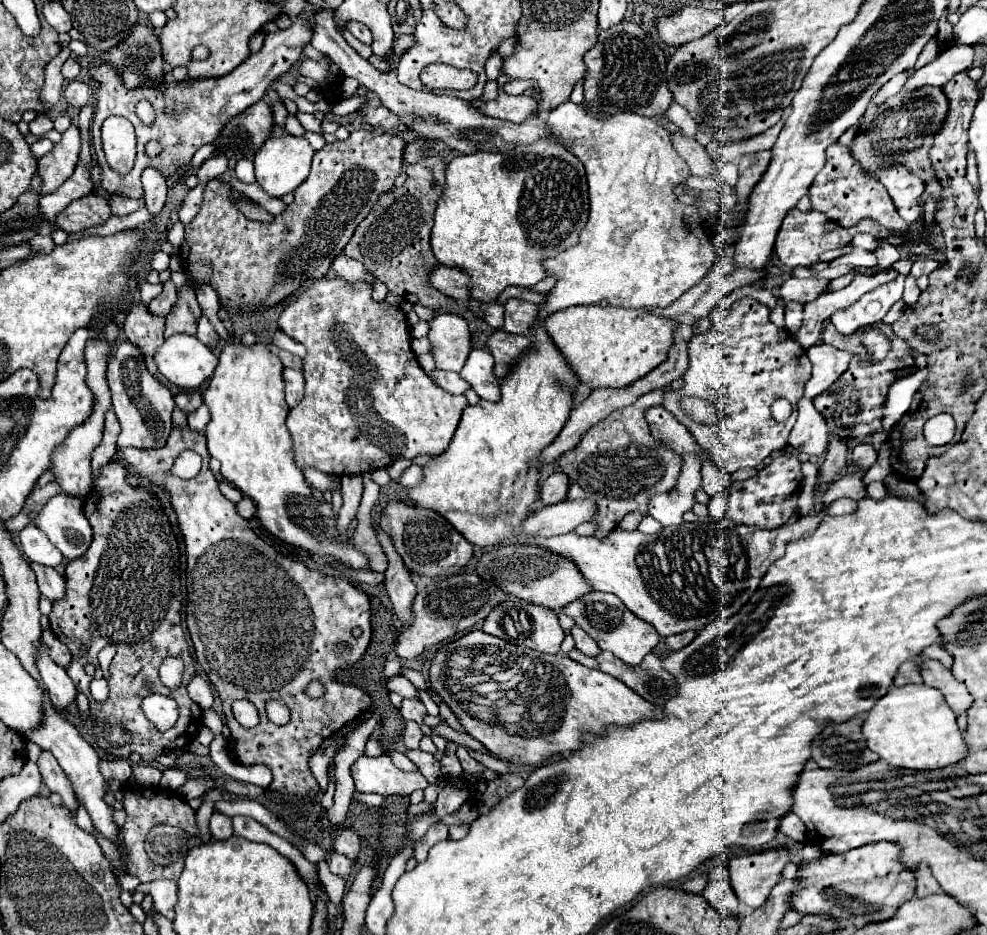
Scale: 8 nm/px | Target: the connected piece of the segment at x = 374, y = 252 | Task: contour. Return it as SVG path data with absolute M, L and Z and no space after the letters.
M425 156L417 164L407 166L407 182L401 188L385 192L367 218L357 226L343 254L363 262L391 294L411 304L431 306L443 312L457 312L455 300L447 298L429 284L429 272L437 260L429 246L433 214L445 186L445 162L439 156Z

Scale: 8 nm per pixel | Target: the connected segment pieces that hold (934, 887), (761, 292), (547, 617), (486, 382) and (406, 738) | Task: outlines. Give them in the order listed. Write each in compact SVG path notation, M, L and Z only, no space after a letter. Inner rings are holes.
M923 864L917 866L915 874L917 874L917 896L919 896L919 898L941 892L941 886L939 886L937 880L933 878L933 874L931 874L927 868L923 870Z
M749 285L734 290L729 296L721 299L718 305L721 309L727 309L730 308L735 301L739 300L739 298L745 296L752 297L758 302L761 302L761 304L769 306L769 309L772 309L777 304L777 298L775 298L770 290L758 287L757 285Z
M517 598L505 600L499 606L495 606L491 610L491 614L483 620L483 630L487 634L493 634L493 636L503 638L507 642L513 642L517 646L527 646L527 648L547 652L547 654L557 654L561 648L561 642L565 638L565 632L559 626L559 618L551 608L527 604Z
M473 348L467 364L459 374L471 384L471 388L477 392L479 398L493 400L493 402L501 400L499 380L493 374L493 356L487 350Z
M407 722L407 728L405 728L405 732L403 732L403 744L405 744L405 748L409 748L409 750L419 748L419 740L421 740L421 738L423 738L423 732L421 732L419 724Z

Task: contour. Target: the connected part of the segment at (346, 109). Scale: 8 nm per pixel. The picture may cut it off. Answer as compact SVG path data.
M355 96L351 100L337 100L337 104L331 106L331 114L335 114L335 116L347 116L351 112L357 112L363 104L365 104L365 98L359 98L359 96Z

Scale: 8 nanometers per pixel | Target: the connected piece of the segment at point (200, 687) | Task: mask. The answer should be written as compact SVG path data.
M195 676L193 682L189 682L187 690L189 690L191 700L195 704L199 704L199 708L211 708L213 706L213 690L203 676Z

